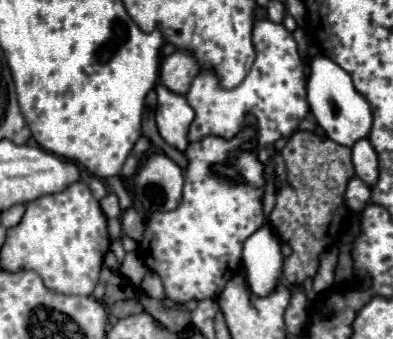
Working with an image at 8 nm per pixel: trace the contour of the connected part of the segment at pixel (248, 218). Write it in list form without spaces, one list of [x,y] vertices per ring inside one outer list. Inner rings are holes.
[[[246,130],[234,140],[208,136],[190,144],[186,150],[188,168],[184,170],[184,194],[180,206],[172,212],[154,212],[146,220],[138,256],[162,278],[168,298],[178,304],[218,298],[232,274],[240,272],[245,240],[264,222],[264,166],[256,160],[256,152],[242,152],[238,148],[250,134],[252,132]],[[228,158],[234,158],[234,168],[246,178],[246,184],[228,184],[212,174],[210,164],[224,164]]]

